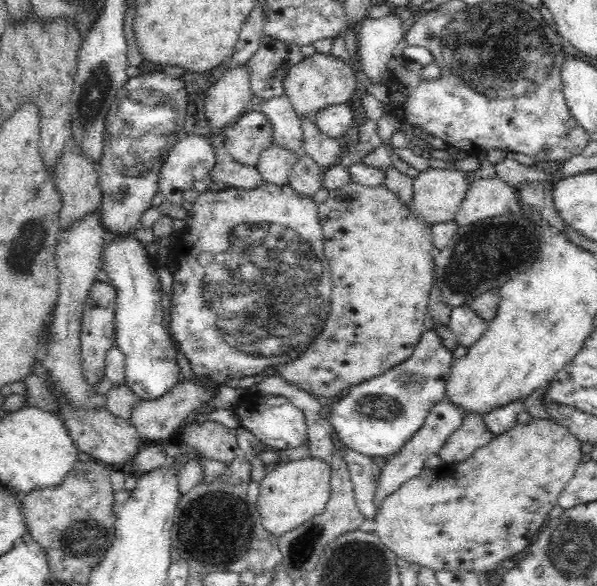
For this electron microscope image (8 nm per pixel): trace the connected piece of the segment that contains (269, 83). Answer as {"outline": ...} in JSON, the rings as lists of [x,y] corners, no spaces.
{"outline":[[[263,34],[260,37],[260,44],[257,51],[253,53],[249,63],[249,85],[253,90],[255,97],[267,100],[273,97],[281,97],[284,95],[284,77],[290,67],[295,67],[297,63],[301,63],[306,57],[301,52],[301,48],[294,43],[283,43],[278,39],[273,39]]]}

